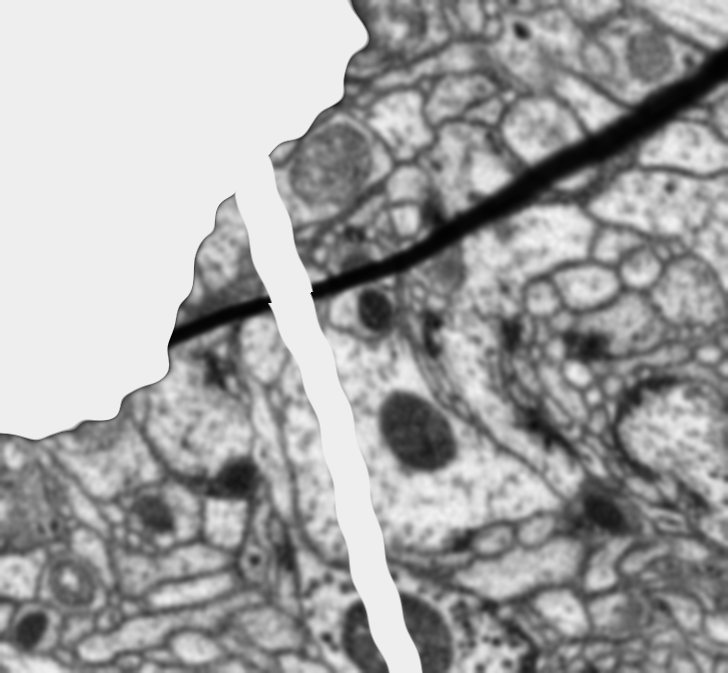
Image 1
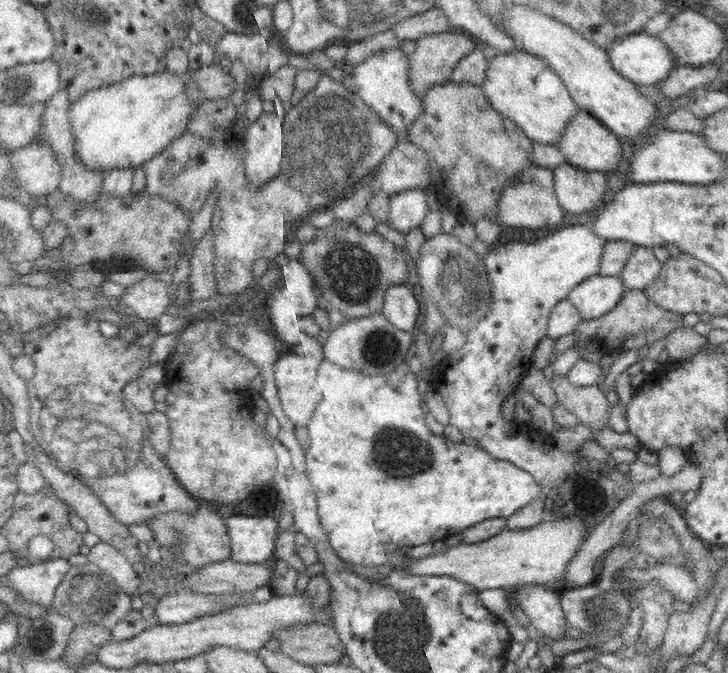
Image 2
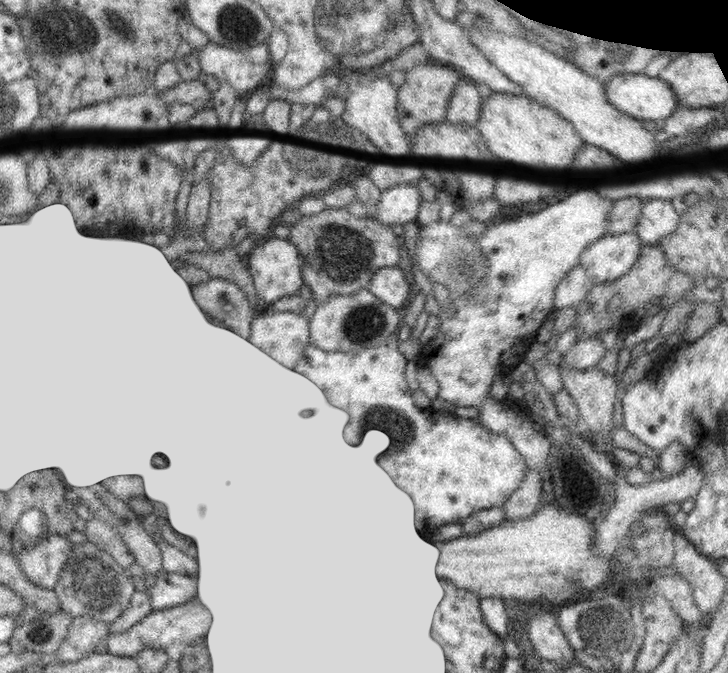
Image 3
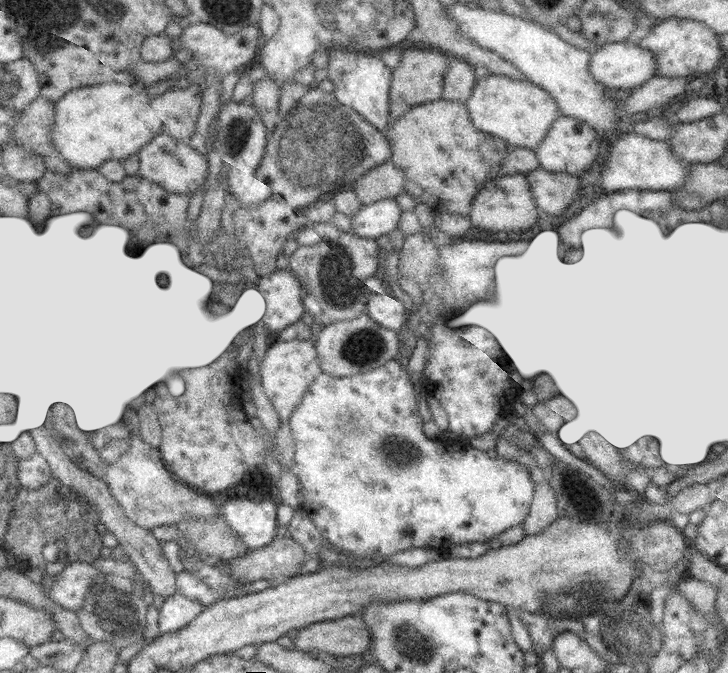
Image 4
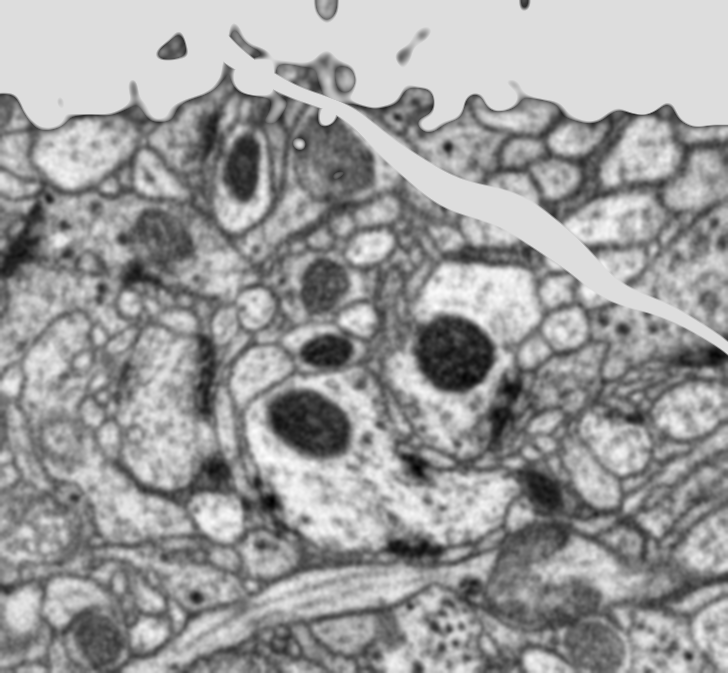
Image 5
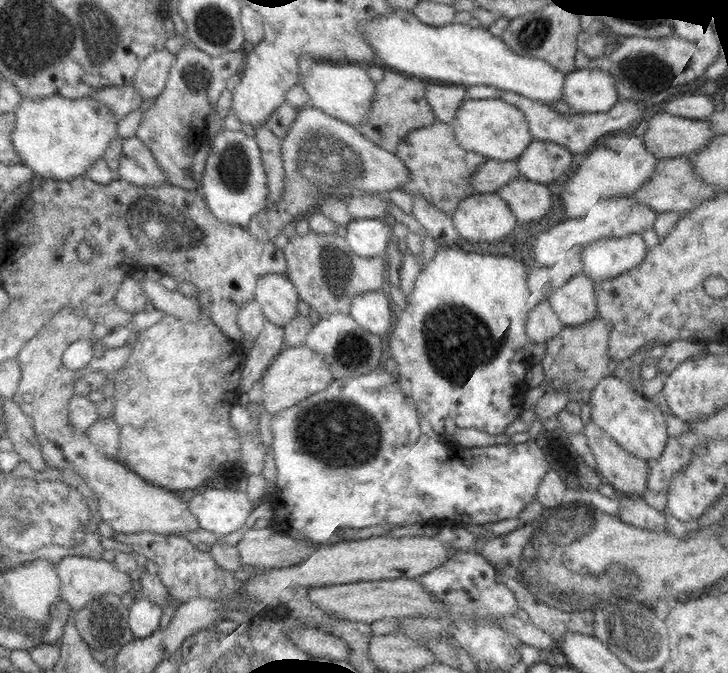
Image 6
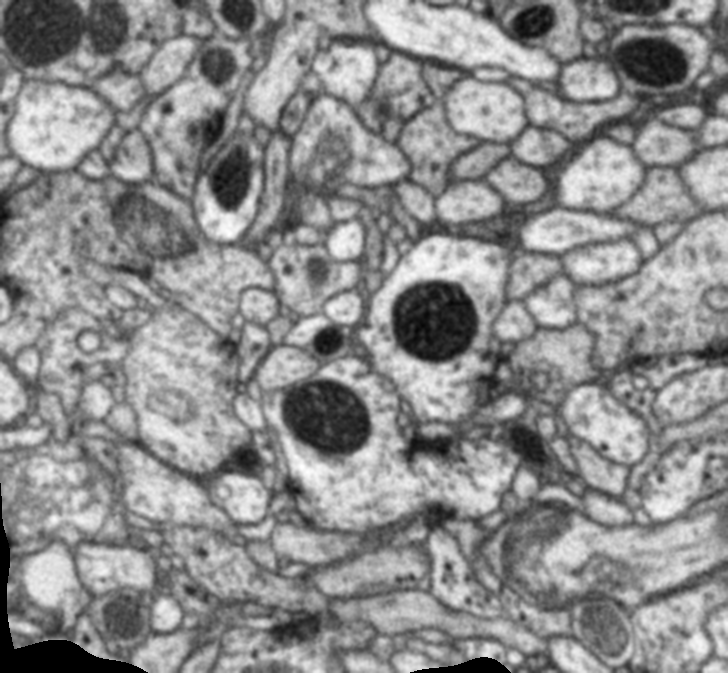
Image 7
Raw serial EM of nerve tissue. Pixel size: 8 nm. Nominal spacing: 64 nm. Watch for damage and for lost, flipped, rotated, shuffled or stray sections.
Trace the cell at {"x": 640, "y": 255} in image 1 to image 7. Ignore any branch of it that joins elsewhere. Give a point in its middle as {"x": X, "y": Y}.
{"x": 605, "y": 261}

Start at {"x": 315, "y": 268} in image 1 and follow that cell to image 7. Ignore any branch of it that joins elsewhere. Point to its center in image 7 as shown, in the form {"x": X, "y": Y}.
{"x": 258, "y": 306}

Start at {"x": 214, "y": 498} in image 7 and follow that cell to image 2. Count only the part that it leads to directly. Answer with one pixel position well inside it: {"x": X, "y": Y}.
{"x": 253, "y": 538}

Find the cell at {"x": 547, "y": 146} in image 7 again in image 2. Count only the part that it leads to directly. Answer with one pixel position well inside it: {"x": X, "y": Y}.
{"x": 586, "y": 144}

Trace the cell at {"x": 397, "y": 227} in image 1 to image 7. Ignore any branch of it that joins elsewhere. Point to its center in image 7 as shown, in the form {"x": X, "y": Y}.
{"x": 346, "y": 242}

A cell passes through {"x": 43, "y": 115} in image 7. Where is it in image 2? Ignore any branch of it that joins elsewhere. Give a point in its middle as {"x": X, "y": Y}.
{"x": 131, "y": 123}

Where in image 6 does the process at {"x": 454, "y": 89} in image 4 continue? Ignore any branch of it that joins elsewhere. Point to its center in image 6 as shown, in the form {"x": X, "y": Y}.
{"x": 444, "y": 100}

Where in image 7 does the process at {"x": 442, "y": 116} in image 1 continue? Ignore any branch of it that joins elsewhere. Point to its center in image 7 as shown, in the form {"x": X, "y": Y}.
{"x": 398, "y": 93}

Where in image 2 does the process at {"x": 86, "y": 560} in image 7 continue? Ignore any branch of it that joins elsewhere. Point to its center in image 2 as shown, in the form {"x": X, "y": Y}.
{"x": 36, "y": 584}

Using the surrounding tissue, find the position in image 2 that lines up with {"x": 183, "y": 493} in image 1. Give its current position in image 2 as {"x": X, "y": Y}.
{"x": 207, "y": 516}

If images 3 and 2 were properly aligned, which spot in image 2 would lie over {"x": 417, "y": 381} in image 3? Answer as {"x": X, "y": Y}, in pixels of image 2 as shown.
{"x": 428, "y": 407}

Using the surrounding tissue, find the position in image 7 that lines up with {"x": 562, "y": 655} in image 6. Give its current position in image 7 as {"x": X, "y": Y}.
{"x": 540, "y": 655}

